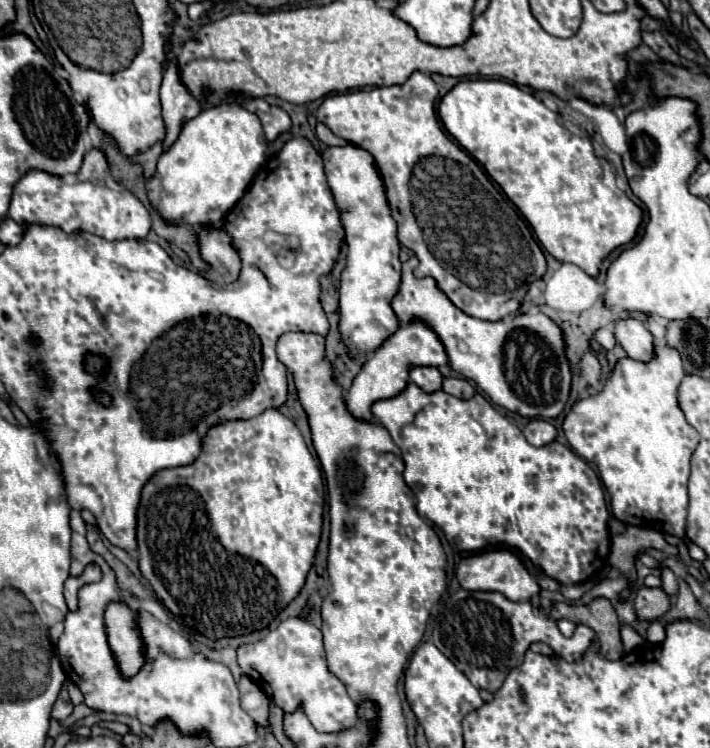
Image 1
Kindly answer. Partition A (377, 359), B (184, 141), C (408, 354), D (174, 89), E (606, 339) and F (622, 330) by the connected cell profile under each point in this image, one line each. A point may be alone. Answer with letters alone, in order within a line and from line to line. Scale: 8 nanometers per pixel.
A C
B
D
E
F

